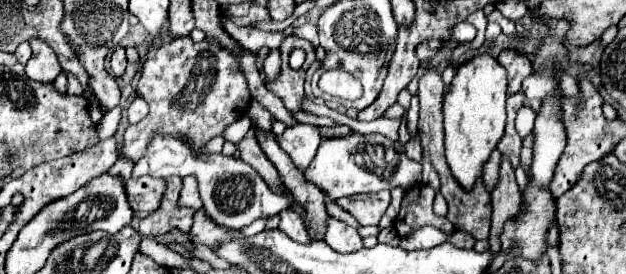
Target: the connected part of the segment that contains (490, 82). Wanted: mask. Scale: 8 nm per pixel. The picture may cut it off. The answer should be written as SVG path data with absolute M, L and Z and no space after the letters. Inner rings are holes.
M477 55L463 63L449 85L443 101L445 117L445 155L453 177L465 187L473 187L481 177L481 167L489 153L497 147L505 131L505 99L507 99L507 71L493 55Z

